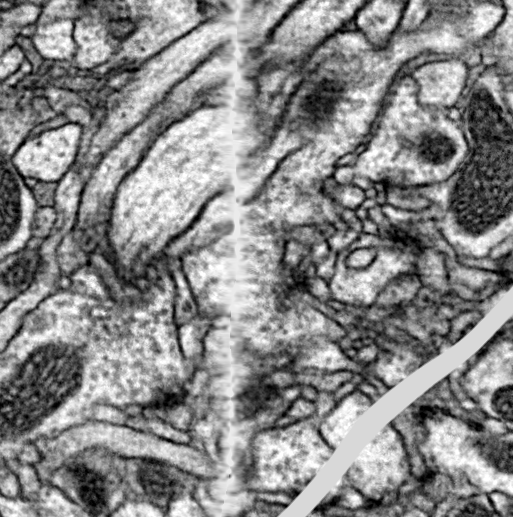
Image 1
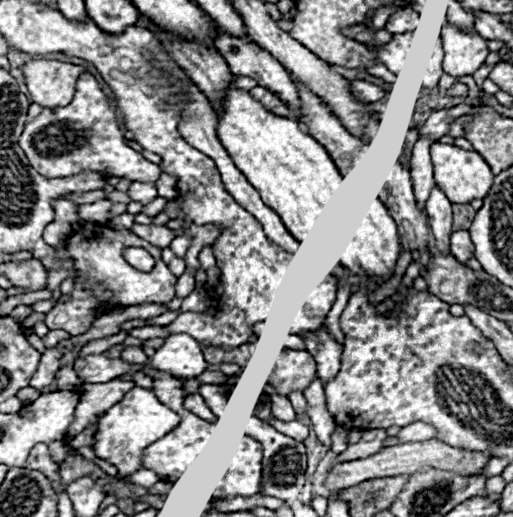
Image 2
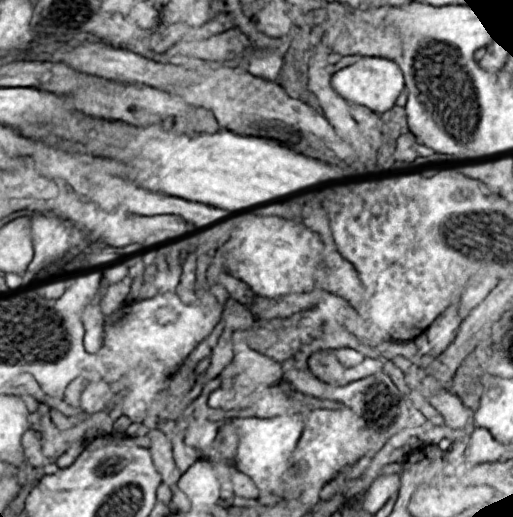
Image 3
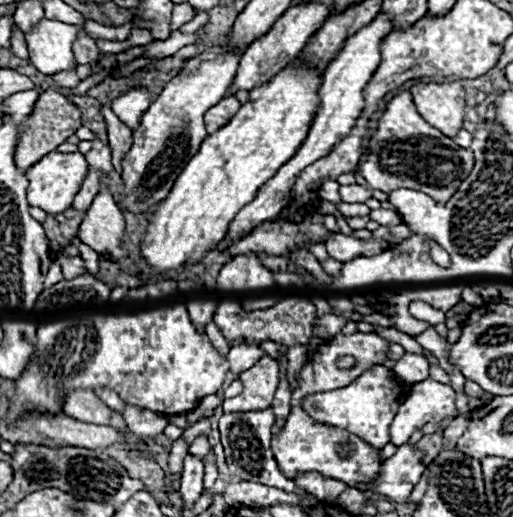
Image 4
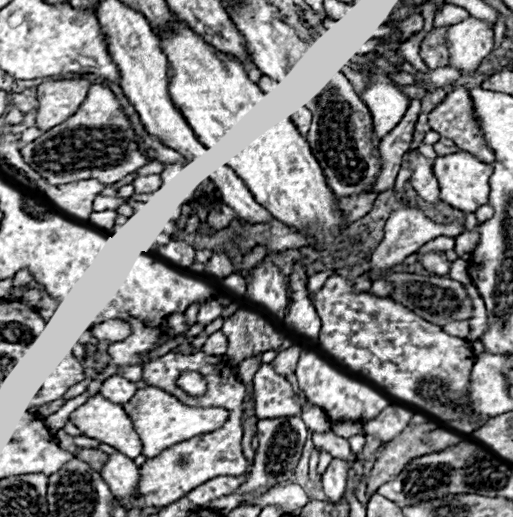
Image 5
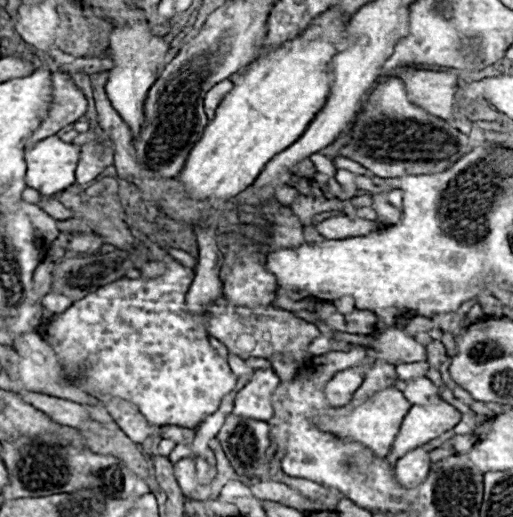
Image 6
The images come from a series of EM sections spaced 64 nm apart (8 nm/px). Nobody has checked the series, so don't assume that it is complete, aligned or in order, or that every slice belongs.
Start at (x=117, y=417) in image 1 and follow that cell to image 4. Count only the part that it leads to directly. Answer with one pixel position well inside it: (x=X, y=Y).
(x=88, y=409)

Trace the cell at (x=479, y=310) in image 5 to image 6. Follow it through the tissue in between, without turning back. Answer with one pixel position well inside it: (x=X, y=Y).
(x=41, y=275)

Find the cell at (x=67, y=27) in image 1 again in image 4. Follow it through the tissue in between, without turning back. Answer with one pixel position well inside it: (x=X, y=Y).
(x=50, y=45)

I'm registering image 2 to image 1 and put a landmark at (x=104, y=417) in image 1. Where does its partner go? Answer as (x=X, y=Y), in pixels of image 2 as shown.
(x=414, y=437)

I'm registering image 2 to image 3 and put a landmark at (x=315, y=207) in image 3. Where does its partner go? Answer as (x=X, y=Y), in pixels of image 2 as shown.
(x=346, y=272)

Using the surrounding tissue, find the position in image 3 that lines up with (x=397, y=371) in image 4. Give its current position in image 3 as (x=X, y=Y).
(x=213, y=437)

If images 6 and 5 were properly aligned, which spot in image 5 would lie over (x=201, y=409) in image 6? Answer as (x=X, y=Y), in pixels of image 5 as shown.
(x=325, y=402)

